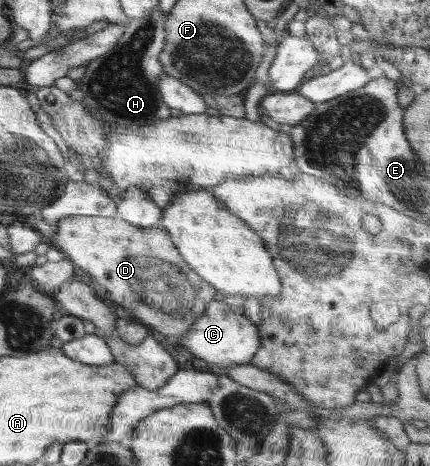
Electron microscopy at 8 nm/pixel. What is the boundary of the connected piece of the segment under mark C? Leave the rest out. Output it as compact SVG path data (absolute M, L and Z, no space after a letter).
M212 300L206 304L202 316L197 317L192 328L182 336L180 343L195 357L226 368L250 363L260 348L260 335L258 326L246 315L242 315L235 307L228 307L223 301Z

